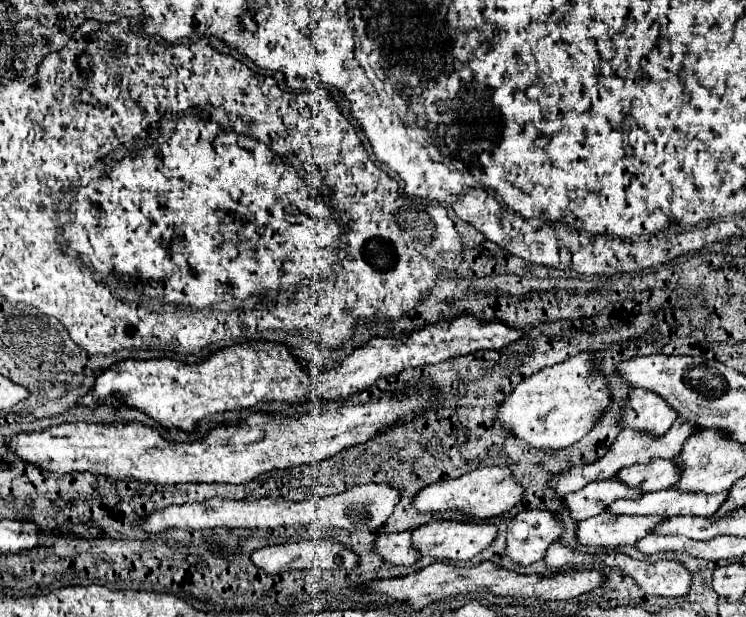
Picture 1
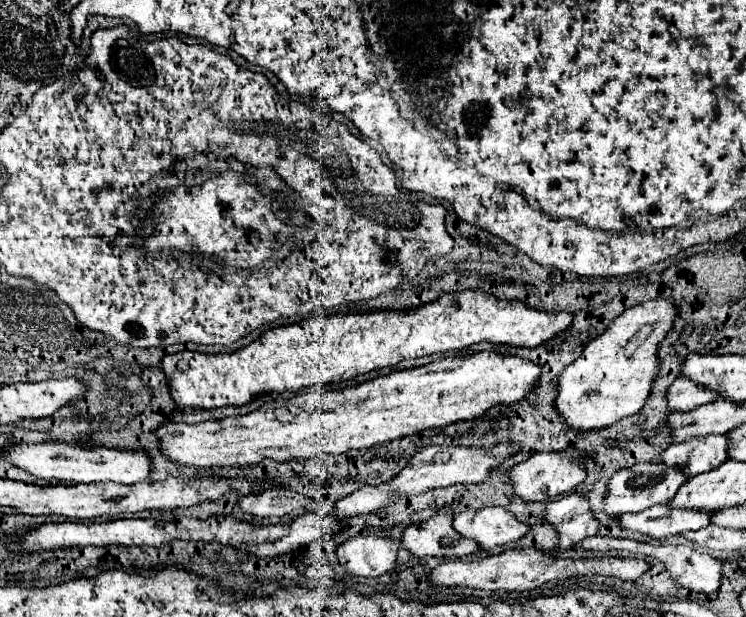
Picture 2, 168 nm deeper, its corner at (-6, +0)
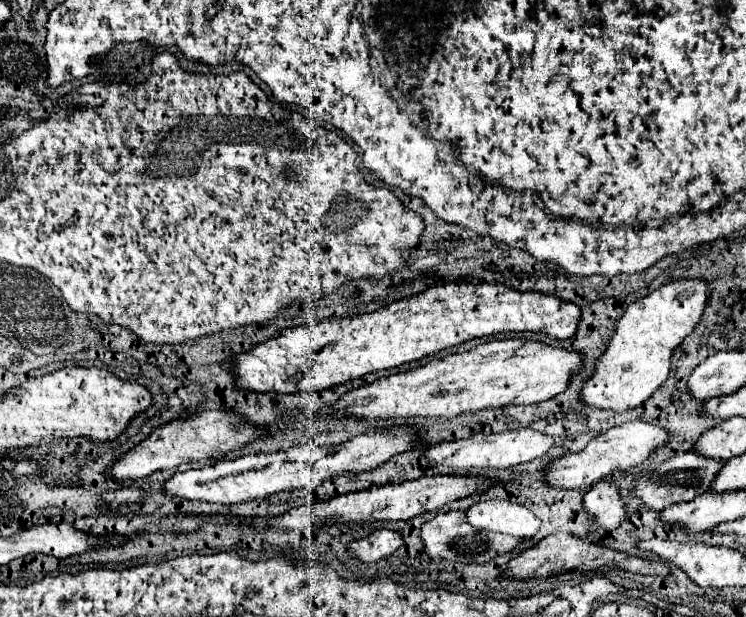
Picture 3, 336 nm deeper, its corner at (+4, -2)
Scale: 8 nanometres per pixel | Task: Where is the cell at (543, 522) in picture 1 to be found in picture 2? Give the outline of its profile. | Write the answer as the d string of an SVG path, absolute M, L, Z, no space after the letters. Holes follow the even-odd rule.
M570 493L560 501L550 501L546 505L546 521L556 527L560 533L560 549L572 549L586 537L598 535L600 521L590 511L588 499Z

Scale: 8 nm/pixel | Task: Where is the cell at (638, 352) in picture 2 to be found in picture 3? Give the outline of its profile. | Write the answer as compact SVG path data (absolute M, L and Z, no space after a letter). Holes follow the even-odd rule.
M680 279L634 301L616 321L616 331L594 363L594 373L580 389L580 403L614 413L640 407L670 373L670 355L692 333L708 299L708 287L698 279Z

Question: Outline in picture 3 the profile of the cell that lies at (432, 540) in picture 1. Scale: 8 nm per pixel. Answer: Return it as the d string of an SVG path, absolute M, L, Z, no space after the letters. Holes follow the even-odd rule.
M480 501L466 511L466 519L480 531L508 533L514 537L530 539L538 533L540 519L522 505L512 501Z

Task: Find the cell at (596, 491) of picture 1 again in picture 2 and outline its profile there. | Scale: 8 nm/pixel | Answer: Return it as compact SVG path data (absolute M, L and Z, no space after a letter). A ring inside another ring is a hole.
M650 461L650 463L636 463L628 469L618 471L616 475L612 475L610 483L608 483L608 493L604 499L604 509L606 513L614 513L614 515L622 515L622 513L638 513L642 509L648 509L652 505L660 505L670 501L676 491L680 489L680 485L684 485L690 477L678 469L678 467L668 467L660 461Z

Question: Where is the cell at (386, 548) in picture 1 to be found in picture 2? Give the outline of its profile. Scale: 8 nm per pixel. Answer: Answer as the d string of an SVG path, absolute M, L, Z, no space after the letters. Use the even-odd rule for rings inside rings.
M434 515L428 521L414 523L404 529L402 547L418 557L444 557L458 559L464 555L474 555L480 551L478 543L462 537L452 527L454 515Z

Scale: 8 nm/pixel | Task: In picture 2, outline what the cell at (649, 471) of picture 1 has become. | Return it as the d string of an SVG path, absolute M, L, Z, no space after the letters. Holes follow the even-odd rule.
M706 435L706 437L690 437L682 443L670 445L662 457L658 457L664 465L680 467L686 475L694 477L698 473L716 469L724 461L728 461L728 435Z

